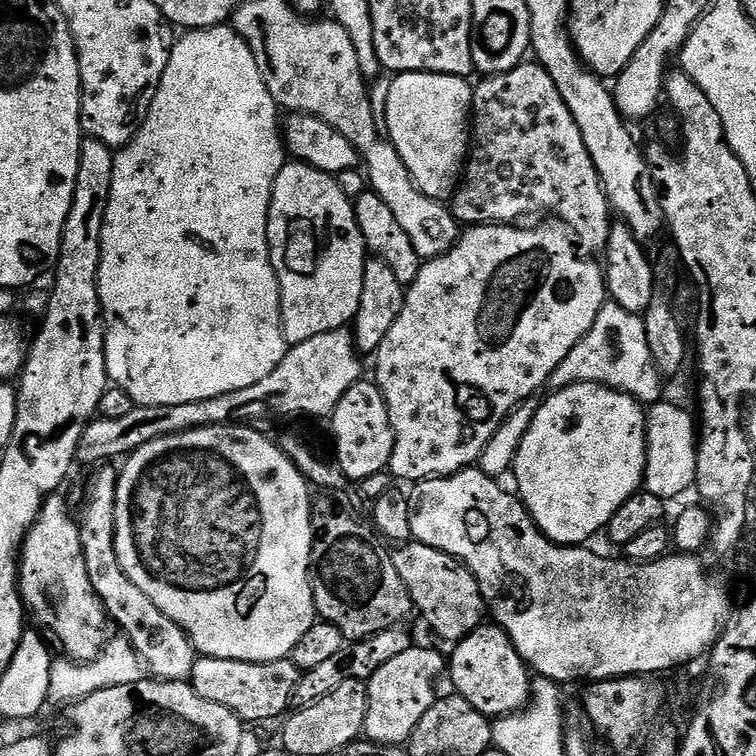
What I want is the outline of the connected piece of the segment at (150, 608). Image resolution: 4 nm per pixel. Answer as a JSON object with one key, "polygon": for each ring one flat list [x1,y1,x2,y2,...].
{"polygon":[[100,466,93,472,96,473,93,474,92,481,88,484,88,501,85,502,84,509,78,512,82,550,86,558,86,570,90,574,90,582,98,594,98,598,103,602,104,610,108,613,111,623,115,627,117,624,124,631,121,633,132,643,141,661,146,665,147,671,157,680,187,681,191,677,198,659,196,645,193,644,192,639,188,637,182,626,178,626,173,620,166,618,166,614,162,614,162,610,158,610,158,606,154,606,154,602,150,602,150,598,146,598,146,594,142,594,142,590,138,590,138,586,134,586,134,582,130,582,130,578,126,578,126,574,118,562,118,554,116,553,116,495,118,494,120,477,117,469,112,466]]}

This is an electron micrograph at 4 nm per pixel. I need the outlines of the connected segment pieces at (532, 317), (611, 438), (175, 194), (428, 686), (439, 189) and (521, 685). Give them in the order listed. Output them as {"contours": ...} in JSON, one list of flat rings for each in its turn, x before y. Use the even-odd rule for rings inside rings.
{"contours":[[[548,223,552,224,540,224,537,228,520,228,524,226,516,224,473,224,465,227,455,246,438,258,423,261,418,270,418,278,414,278,414,282,407,285,402,314,398,314,394,326,390,326,390,334,382,338,382,346,378,346,374,354,374,383,380,387,386,398,390,426,396,439,394,454,390,458,388,468,397,481,419,482,437,476,453,476,455,472,473,467,500,423,525,400,533,399,537,395,535,392,543,384,547,385,551,381,554,370,558,370,562,358,566,358,566,354,570,354,570,350,574,350,574,346,578,346,578,342,582,342,582,338,586,338,586,334,594,326,606,302,603,267,599,263,591,264,590,261,583,260,588,258,578,251,573,237,559,223]],[[572,384,568,388,561,388,551,393,545,404,541,403,534,414,534,422,530,422,530,430,526,430,526,438,522,438,522,446,518,446,516,461,512,463,511,475,516,476,516,488,520,500,537,528,552,541,553,544,566,544,569,546,584,546,589,543,595,532,603,533,607,529,610,518,635,492,641,491,644,483,644,467,648,457,648,425,646,423,646,408,639,400,635,400,628,392,619,392,601,384]],[[217,26,214,28,198,28,183,33,180,41,172,44,172,53,166,62,166,70,162,74,162,82,158,82,158,90,154,94,154,102,150,102,150,110,131,142,125,148,119,149,114,155,114,174,110,182,110,198,104,215,104,225,100,235,100,260,98,268,98,298,100,299,100,310,104,313,104,353,106,354,106,370,108,379,115,387,126,390,130,398,137,406,182,406,185,402,202,402,206,398,218,398,222,394,230,394,234,390,246,390,246,386,254,386,254,382,262,382,266,374,270,374,282,362,282,358,288,353,289,342,284,336,284,323,280,317,280,283,276,277,276,271,270,258,268,249,268,215,270,214,270,202,274,182,278,174,284,169,286,163,286,149,281,133,278,131,278,106,266,90,266,82,262,82,262,70,258,70,258,62,254,62,254,54,250,46,242,39,231,26]],[[413,646,406,654,398,654,391,662,386,662,378,674,368,679,368,705,366,722,362,733,365,741,373,744,407,745,414,734,414,726,422,722,422,714,430,710,437,700,436,683,446,672,446,656,436,648]],[[401,72,391,81,388,105,385,108,388,133,392,145,400,151,402,162,410,170,412,181,431,200,451,201,456,195,470,151,470,117,473,85,462,76,447,76,433,72],[404,104,412,104,412,116]],[[492,622,485,623,453,648,456,649,452,656,450,652,450,676,452,672,455,695,466,698,474,710,489,718,499,718,519,712,528,703,533,677,503,628]]]}

